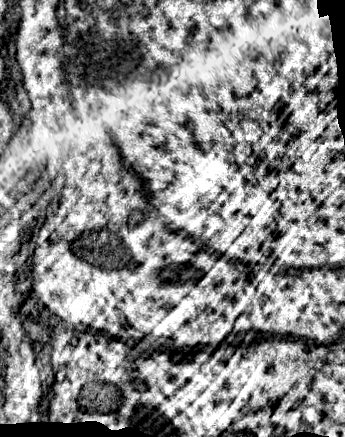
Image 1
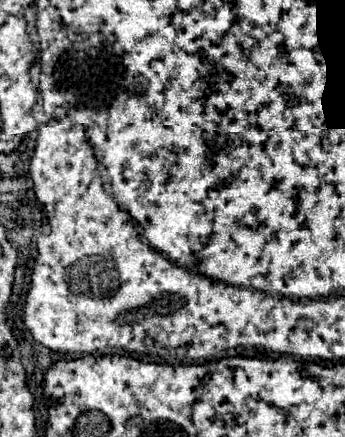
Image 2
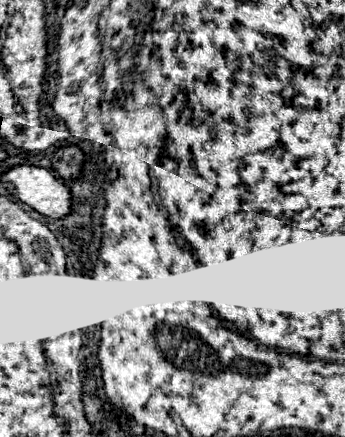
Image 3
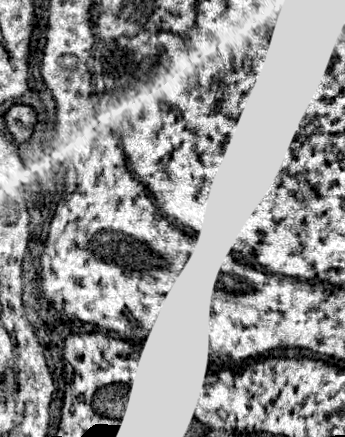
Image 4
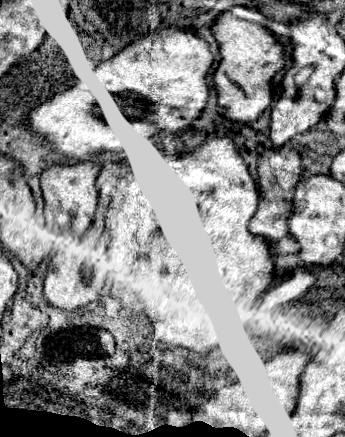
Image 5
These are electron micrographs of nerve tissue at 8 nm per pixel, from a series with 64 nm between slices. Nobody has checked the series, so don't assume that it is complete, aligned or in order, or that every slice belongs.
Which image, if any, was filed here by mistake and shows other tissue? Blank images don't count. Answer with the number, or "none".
5

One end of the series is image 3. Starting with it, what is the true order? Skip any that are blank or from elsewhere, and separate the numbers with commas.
3, 4, 1, 2

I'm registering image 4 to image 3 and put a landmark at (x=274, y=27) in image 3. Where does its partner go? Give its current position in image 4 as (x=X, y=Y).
(x=257, y=0)

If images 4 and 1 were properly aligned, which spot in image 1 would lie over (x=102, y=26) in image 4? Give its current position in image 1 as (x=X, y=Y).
(x=75, y=17)

